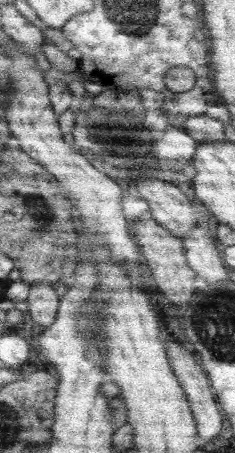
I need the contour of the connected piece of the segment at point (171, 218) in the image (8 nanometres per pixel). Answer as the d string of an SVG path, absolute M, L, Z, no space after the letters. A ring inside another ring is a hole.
M139 176L135 184L139 196L149 202L149 212L153 218L171 234L179 238L186 237L197 222L189 198L177 186L169 184L169 181L161 182L157 178Z

